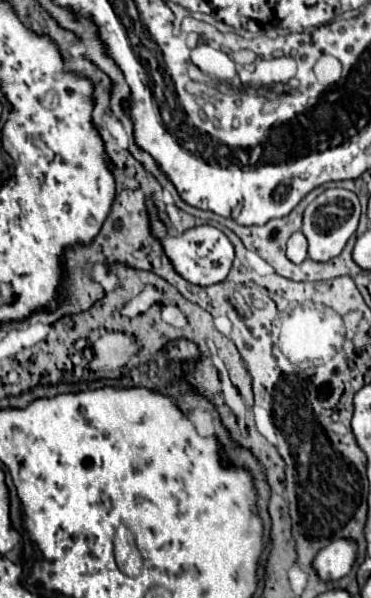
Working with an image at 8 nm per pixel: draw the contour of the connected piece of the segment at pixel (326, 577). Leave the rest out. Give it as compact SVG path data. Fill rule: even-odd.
M333 540L327 548L317 552L317 556L313 558L313 568L321 582L333 582L347 576L353 562L355 562L355 542Z

